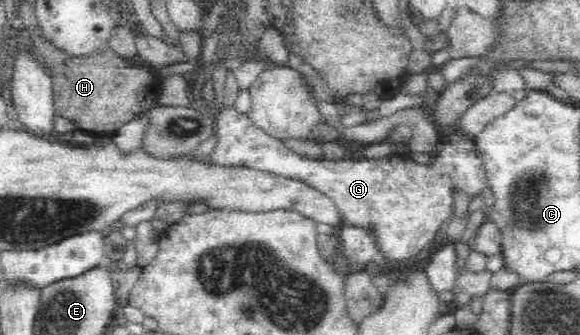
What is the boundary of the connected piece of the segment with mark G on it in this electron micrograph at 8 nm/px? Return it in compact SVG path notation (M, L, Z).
M225 107L224 112L217 119L217 143L210 157L214 157L215 161L222 164L259 168L308 181L334 199L342 217L342 225L367 233L373 240L375 251L388 264L402 264L402 262L406 264L406 262L420 262L420 260L431 258L430 250L438 234L453 218L454 200L460 195L471 198L480 194L487 185L487 176L473 138L464 135L456 128L451 129L446 135L440 135L436 148L428 157L392 153L381 158L356 160L356 162L324 158L312 160L302 158L292 149L285 147L280 139L257 128L246 113L237 112L232 107Z

